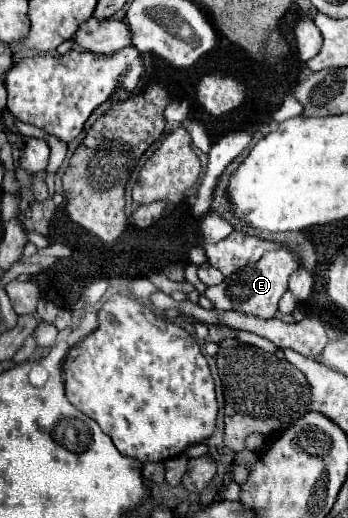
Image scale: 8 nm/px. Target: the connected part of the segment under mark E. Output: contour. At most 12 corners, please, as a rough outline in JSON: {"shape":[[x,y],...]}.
{"shape":[[288,249],[268,251],[206,297],[216,311],[274,319],[288,277]]}

